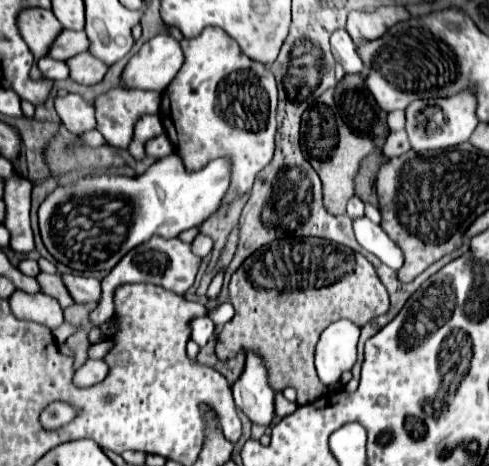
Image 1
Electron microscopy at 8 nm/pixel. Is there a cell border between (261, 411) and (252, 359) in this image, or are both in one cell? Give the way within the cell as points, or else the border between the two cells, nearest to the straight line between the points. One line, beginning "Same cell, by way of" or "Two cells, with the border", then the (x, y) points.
Same cell, by way of (258, 395)

